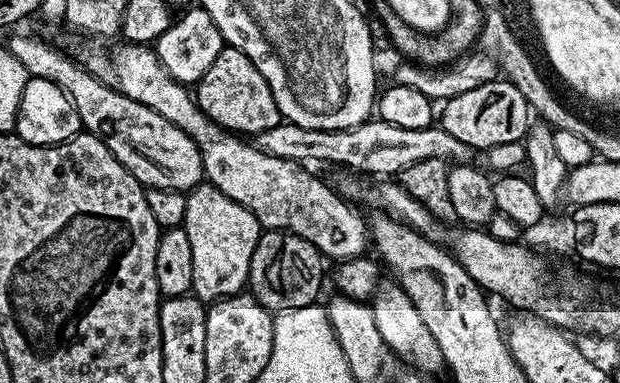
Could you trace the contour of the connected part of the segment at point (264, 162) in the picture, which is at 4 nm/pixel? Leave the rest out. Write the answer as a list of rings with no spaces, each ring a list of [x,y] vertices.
[[[124,43],[121,44],[121,49],[116,49],[113,53],[95,53],[92,49],[84,49],[78,54],[78,60],[81,65],[84,66],[85,69],[88,70],[90,75],[94,75],[103,83],[103,85],[108,85],[114,90],[116,93],[121,93],[122,95],[126,95],[130,99],[134,99],[138,103],[142,103],[146,107],[150,107],[154,111],[158,111],[158,115],[162,115],[162,119],[170,119],[170,123],[174,123],[179,127],[182,132],[186,135],[190,135],[190,139],[195,145],[197,145],[200,149],[200,154],[202,155],[202,159],[204,160],[204,175],[205,178],[211,184],[214,184],[218,187],[218,191],[222,191],[230,200],[237,201],[239,205],[242,207],[246,207],[255,217],[257,217],[260,221],[261,226],[265,230],[268,231],[283,231],[285,233],[293,233],[294,235],[298,235],[302,239],[306,239],[310,244],[314,246],[315,249],[320,250],[321,254],[325,258],[331,259],[331,257],[336,257],[335,260],[337,262],[346,261],[353,257],[361,256],[365,252],[364,248],[369,248],[370,245],[370,229],[369,226],[360,219],[359,215],[355,213],[354,210],[351,209],[349,202],[345,200],[345,198],[341,197],[339,193],[336,192],[335,188],[331,184],[327,185],[324,181],[319,181],[318,178],[315,177],[314,174],[311,173],[311,168],[305,167],[299,161],[291,161],[290,159],[282,159],[281,157],[275,157],[274,155],[270,155],[266,151],[262,151],[261,149],[256,148],[255,144],[246,142],[247,140],[241,139],[239,136],[233,135],[229,130],[222,129],[220,126],[216,125],[212,122],[212,120],[207,117],[204,112],[200,109],[199,105],[196,104],[195,96],[190,92],[189,86],[181,85],[179,81],[170,76],[167,71],[162,67],[159,59],[156,57],[155,48],[149,47],[148,45],[137,45],[135,43]]]

